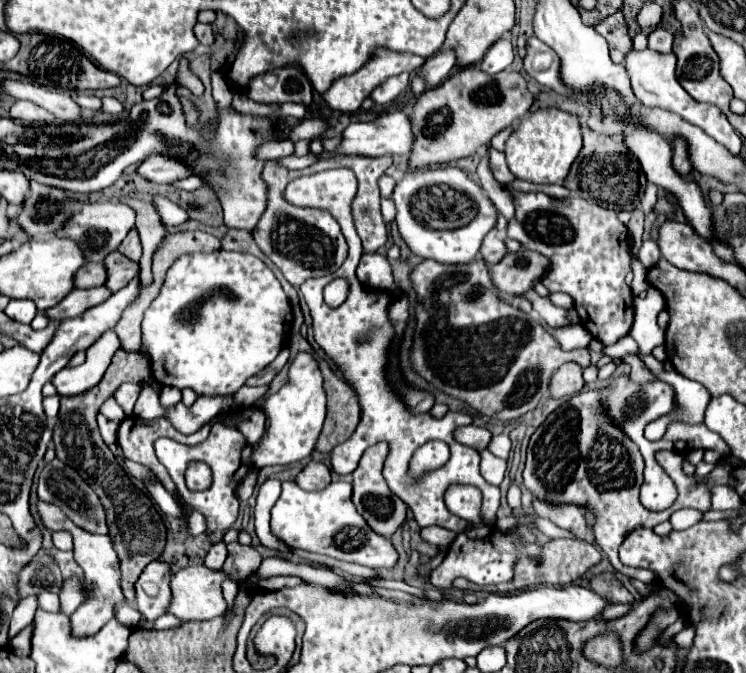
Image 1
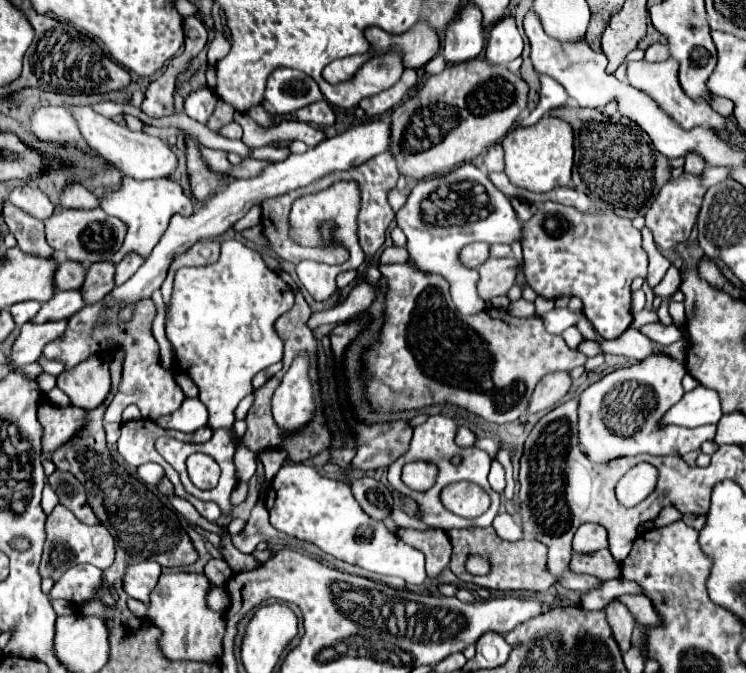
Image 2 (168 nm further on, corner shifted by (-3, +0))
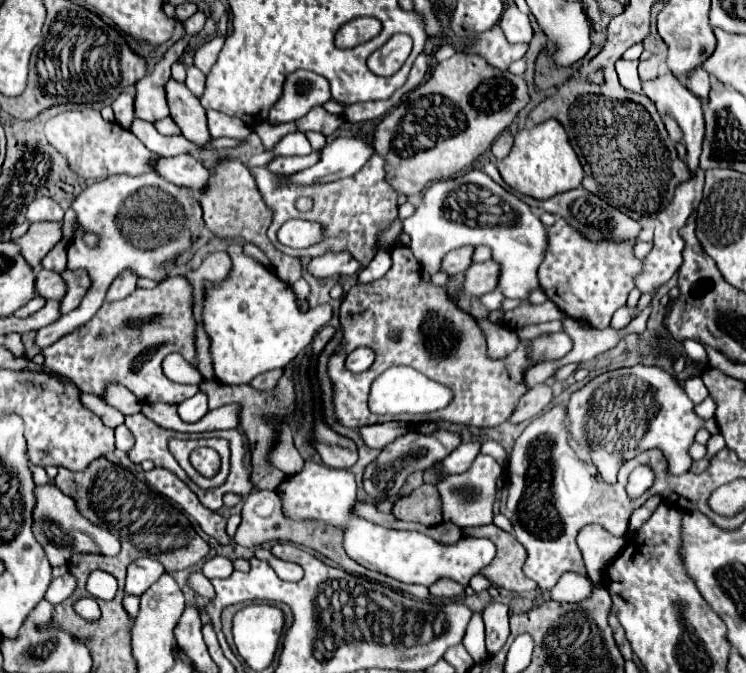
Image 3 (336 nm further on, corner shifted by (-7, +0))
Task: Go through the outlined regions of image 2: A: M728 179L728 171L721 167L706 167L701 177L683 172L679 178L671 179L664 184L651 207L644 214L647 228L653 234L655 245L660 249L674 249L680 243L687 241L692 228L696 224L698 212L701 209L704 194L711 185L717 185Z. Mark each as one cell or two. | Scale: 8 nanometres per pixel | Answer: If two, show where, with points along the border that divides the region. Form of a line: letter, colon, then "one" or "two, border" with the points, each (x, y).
A: one

